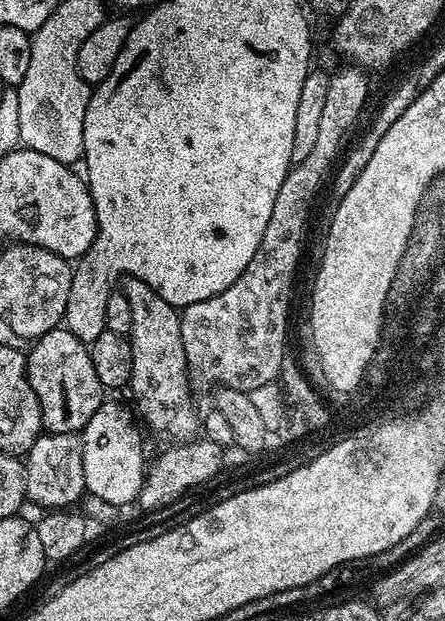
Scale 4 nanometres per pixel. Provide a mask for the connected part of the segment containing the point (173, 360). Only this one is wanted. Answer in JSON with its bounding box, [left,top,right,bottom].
[120,277,200,443]

